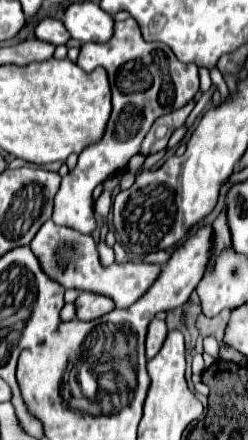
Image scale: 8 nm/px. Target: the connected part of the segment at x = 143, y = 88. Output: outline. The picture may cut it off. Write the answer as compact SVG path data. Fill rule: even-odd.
M132 17L126 21L116 21L114 37L108 43L84 43L78 65L86 73L94 71L96 67L104 67L108 71L114 109L102 141L86 147L78 157L76 169L62 179L60 191L54 197L52 221L90 235L96 229L92 211L94 187L100 185L110 173L126 167L128 159L138 153L142 139L158 117L172 113L194 99L198 93L198 67L180 63L164 43L144 41Z

